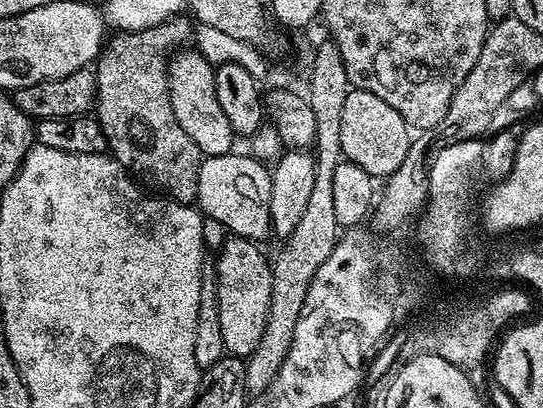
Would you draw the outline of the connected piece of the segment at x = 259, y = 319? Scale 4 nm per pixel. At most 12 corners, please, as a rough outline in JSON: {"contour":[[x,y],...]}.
{"contour":[[232,234],[215,256],[219,327],[248,358],[267,326],[273,270]]}

